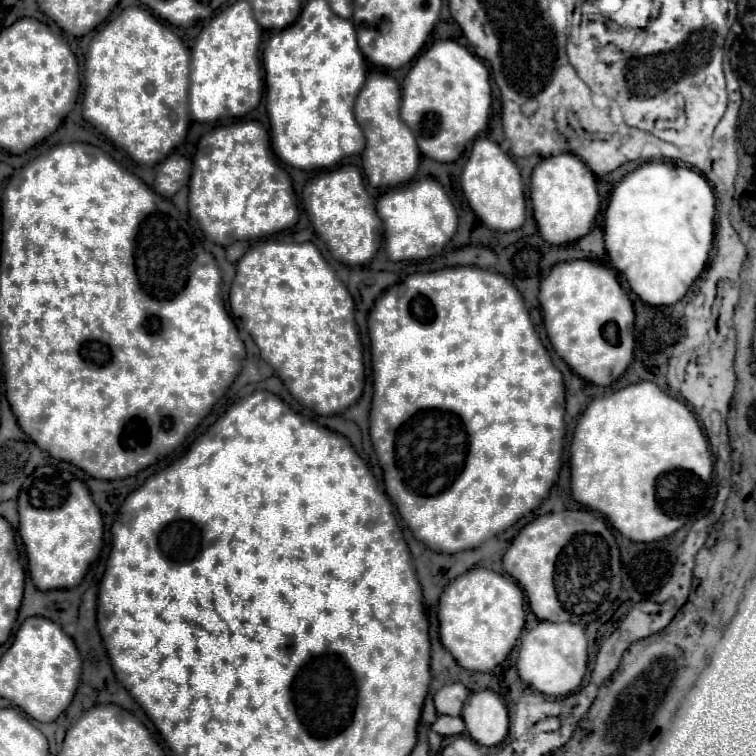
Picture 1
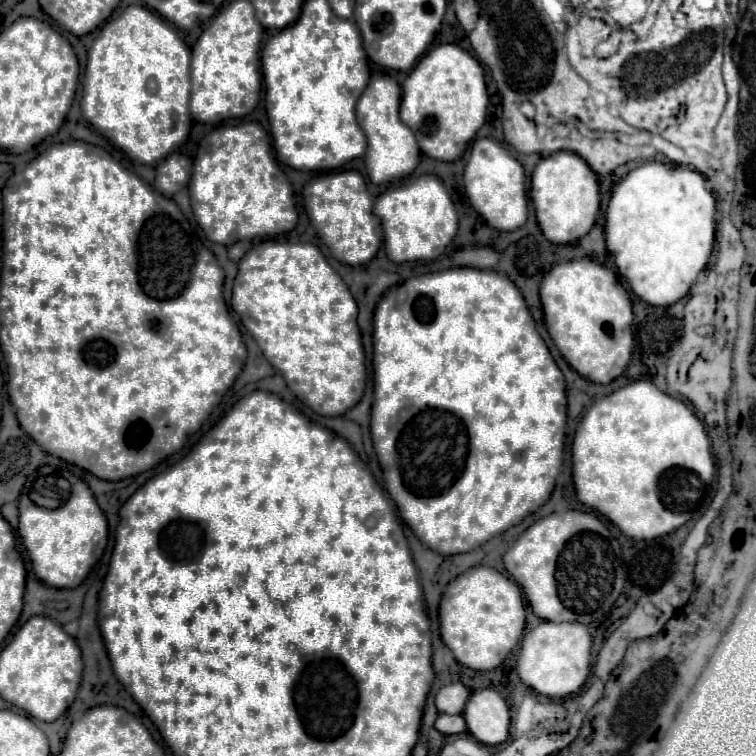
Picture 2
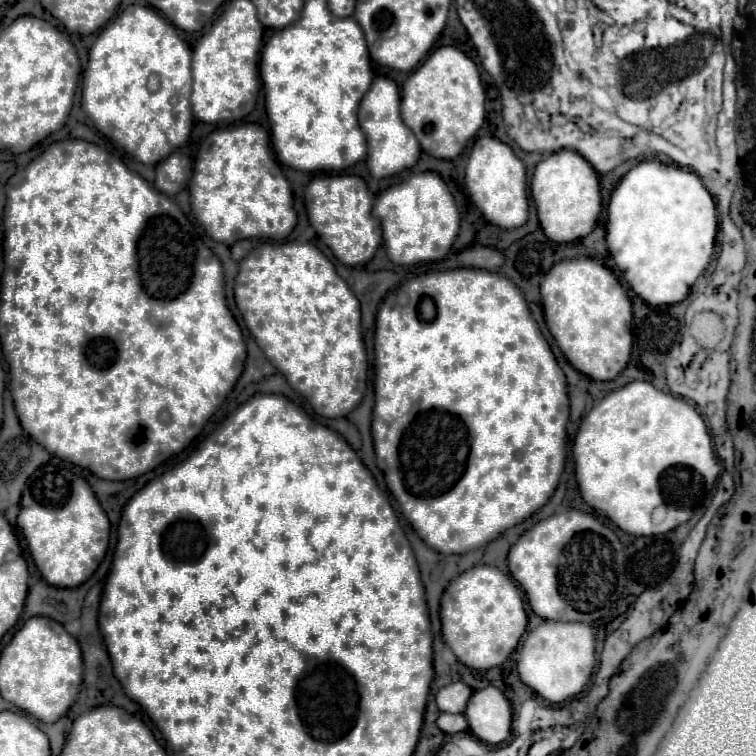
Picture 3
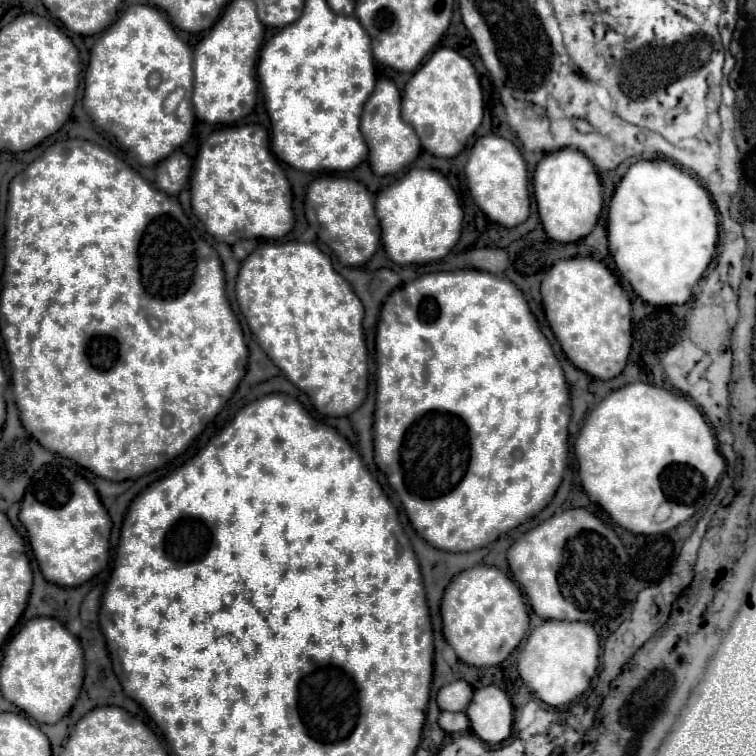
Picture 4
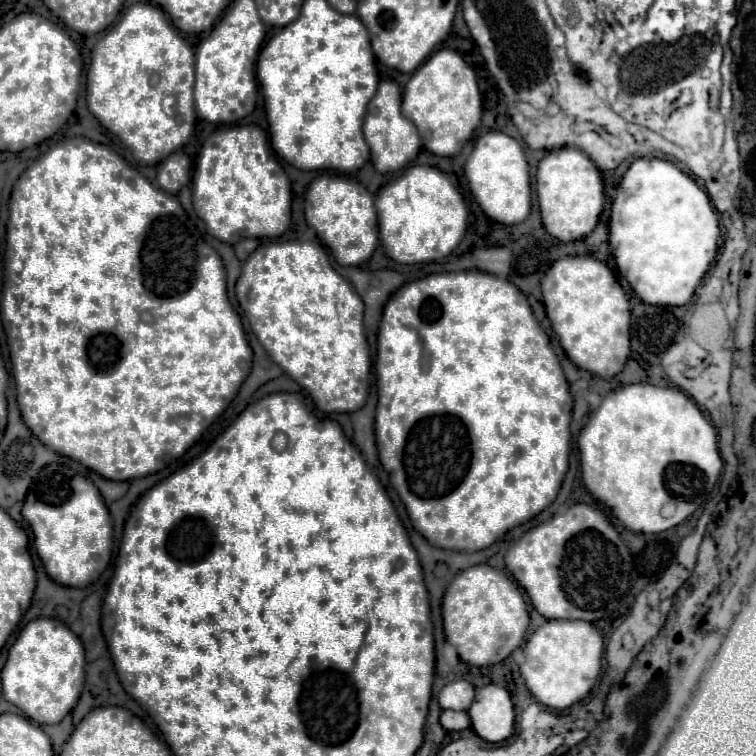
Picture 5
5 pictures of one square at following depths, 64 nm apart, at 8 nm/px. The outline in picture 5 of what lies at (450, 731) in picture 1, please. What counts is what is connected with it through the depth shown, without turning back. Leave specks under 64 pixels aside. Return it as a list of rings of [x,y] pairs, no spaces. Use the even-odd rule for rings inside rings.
[[[442,710],[440,714],[440,724],[446,730],[466,730],[470,728],[470,720],[466,712],[454,712],[454,710]]]

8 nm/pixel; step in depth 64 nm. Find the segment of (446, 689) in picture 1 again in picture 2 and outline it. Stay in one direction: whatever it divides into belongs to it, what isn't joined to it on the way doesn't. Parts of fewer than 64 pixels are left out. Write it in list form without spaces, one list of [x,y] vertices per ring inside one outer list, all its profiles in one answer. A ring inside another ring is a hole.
[[[462,682],[448,684],[436,694],[436,708],[440,714],[462,714],[464,704],[470,696],[470,690]]]

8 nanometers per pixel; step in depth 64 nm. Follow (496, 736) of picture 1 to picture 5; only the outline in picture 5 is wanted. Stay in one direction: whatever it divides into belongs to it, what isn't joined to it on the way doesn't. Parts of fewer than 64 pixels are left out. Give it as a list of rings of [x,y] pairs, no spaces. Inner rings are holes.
[[[502,686],[480,688],[468,714],[474,732],[486,742],[502,742],[514,730],[514,704]]]

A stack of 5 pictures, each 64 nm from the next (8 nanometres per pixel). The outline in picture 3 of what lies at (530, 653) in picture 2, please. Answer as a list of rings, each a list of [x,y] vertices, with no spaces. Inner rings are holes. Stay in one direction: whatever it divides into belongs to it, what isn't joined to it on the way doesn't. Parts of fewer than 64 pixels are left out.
[[[546,620],[522,642],[518,658],[520,680],[548,702],[560,704],[582,692],[582,688],[588,684],[594,668],[594,646],[596,642],[590,624],[564,624]]]

